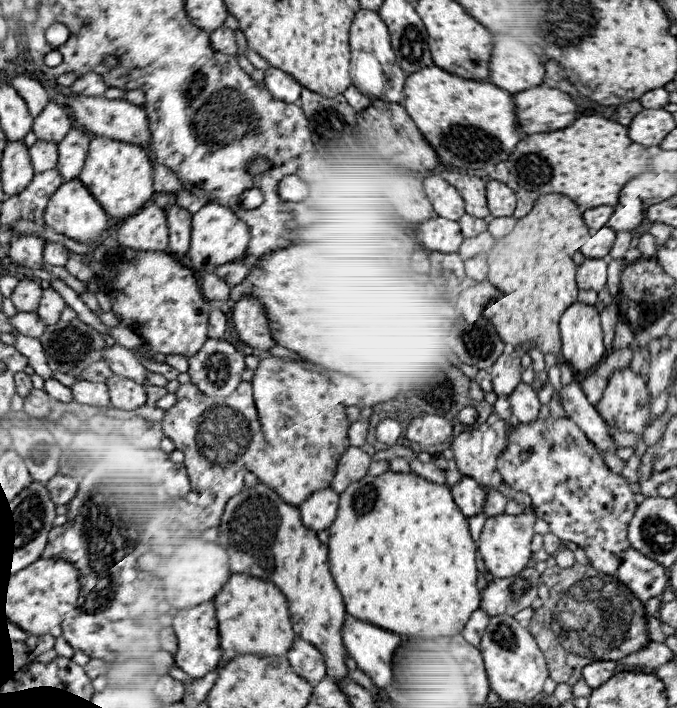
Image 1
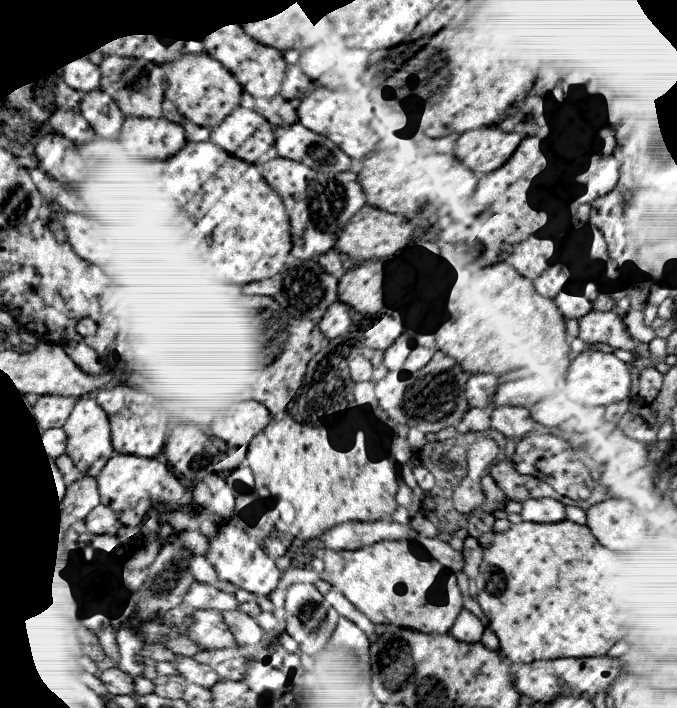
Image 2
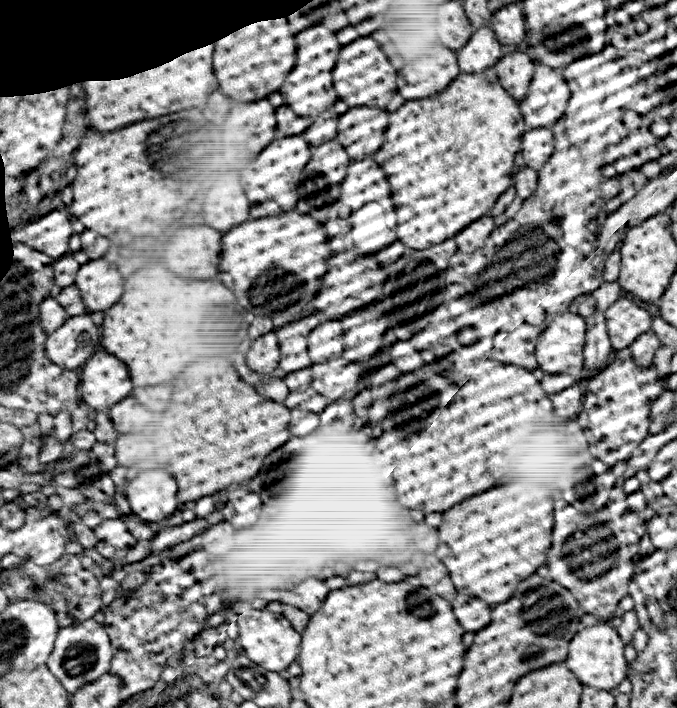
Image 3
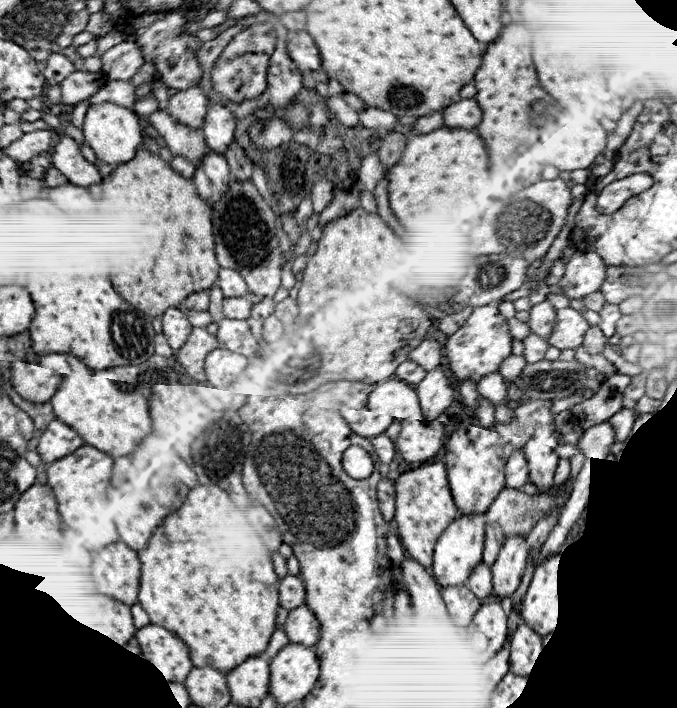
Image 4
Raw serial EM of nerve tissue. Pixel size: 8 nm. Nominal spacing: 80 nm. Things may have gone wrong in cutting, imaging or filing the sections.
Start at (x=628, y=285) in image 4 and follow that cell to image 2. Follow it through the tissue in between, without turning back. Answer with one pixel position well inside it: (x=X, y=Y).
(x=237, y=704)

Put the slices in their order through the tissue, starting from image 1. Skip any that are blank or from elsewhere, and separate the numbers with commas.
1, 3, 4, 2

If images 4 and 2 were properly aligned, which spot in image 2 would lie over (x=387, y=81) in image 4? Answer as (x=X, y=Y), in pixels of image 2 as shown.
(x=508, y=572)

